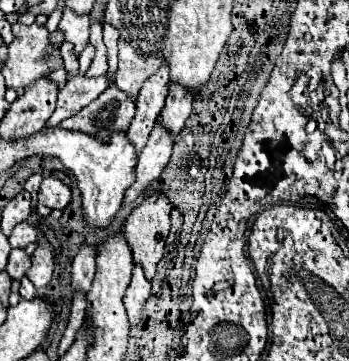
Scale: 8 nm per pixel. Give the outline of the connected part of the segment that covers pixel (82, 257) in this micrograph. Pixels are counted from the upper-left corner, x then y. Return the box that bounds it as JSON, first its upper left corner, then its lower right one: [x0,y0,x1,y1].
[72,243,96,291]

